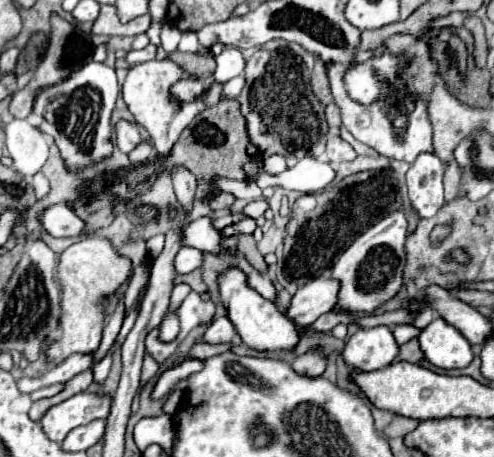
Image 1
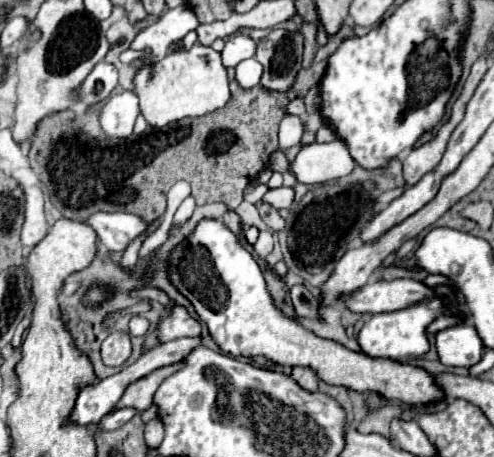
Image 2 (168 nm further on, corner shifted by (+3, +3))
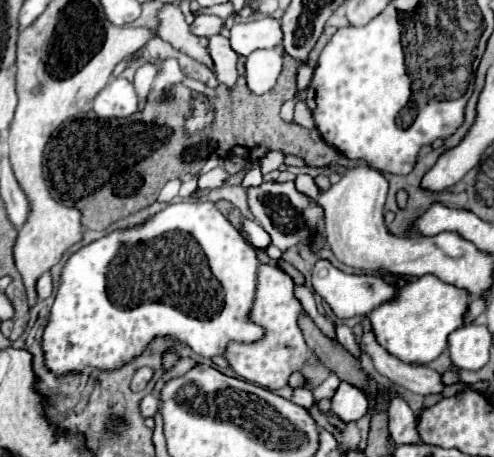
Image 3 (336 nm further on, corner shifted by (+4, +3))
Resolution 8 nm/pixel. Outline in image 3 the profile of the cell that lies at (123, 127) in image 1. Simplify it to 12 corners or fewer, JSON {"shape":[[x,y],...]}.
{"shape":[[114,78],[96,98],[94,112],[124,118],[138,110],[132,82]]}

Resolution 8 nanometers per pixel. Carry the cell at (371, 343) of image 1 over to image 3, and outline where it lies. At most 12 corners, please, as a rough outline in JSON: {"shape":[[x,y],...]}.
{"shape":[[432,274],[368,314],[376,342],[428,364],[462,326],[468,292]]}

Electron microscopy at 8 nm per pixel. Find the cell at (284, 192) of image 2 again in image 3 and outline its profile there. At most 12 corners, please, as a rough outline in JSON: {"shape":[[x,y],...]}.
{"shape":[[298,174],[294,184],[312,200],[320,194],[308,174]]}

